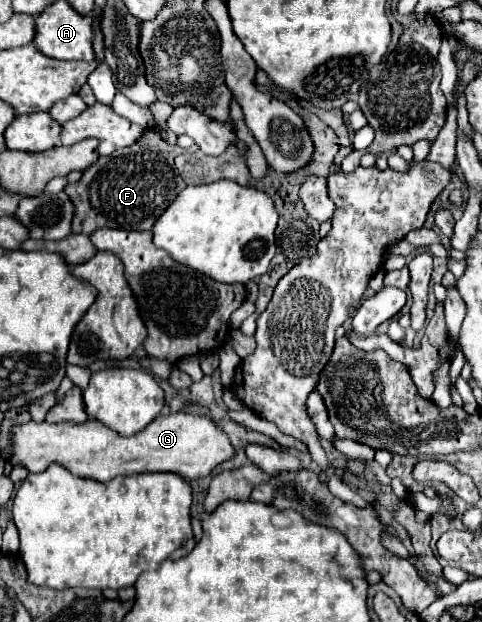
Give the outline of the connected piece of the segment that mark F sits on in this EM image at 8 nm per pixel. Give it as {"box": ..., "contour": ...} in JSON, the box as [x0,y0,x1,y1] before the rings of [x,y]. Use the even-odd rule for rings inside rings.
{"box":[64,129,186,235],"contour":[[[146,129],[144,137],[136,145],[132,145],[128,153],[100,157],[92,167],[82,173],[80,181],[68,183],[64,189],[76,207],[72,231],[92,235],[96,229],[102,227],[134,231],[152,229],[156,219],[186,187],[174,167],[174,157],[178,155],[176,149],[178,153],[182,153],[180,147],[172,147],[164,139],[160,139],[154,129]]]}

